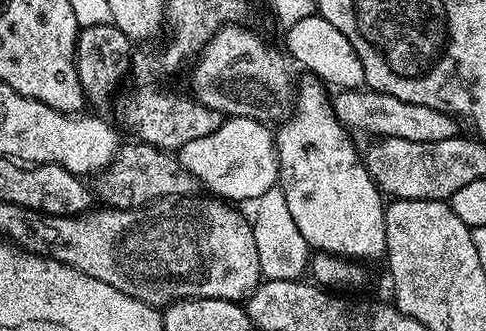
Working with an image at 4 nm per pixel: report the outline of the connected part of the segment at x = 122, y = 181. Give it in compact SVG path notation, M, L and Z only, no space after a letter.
M134 143L135 145L124 144L119 150L119 156L98 174L93 181L93 193L96 198L99 197L104 206L112 209L141 209L144 205L158 203L164 199L187 199L192 196L191 193L197 189L195 177L186 170L179 162L178 156L172 155L165 149L156 149L152 145L144 143Z

